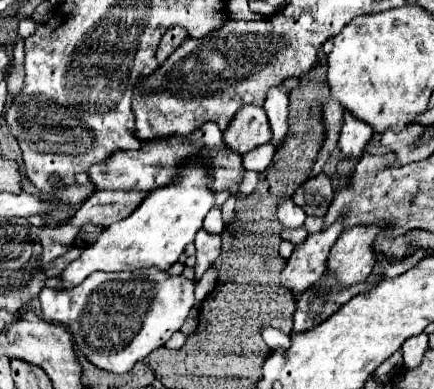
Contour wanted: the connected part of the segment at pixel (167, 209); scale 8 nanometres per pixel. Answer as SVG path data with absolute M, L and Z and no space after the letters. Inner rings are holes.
M205 147L199 155L187 157L177 167L177 175L169 185L153 189L131 215L105 227L97 241L91 243L81 253L81 257L61 273L63 283L59 287L75 287L95 271L133 271L141 267L169 269L185 251L185 247L193 243L197 231L203 227L205 215L215 205L215 191L209 187L209 183L213 183L213 167L209 163L207 151L209 149Z

